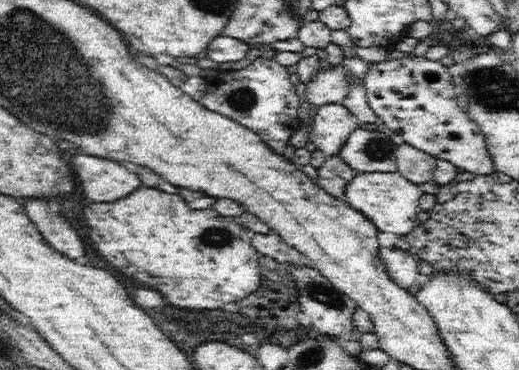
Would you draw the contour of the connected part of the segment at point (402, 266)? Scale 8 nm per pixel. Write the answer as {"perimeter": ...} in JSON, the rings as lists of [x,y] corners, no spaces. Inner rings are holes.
{"perimeter":[[[380,247],[378,250],[388,276],[397,285],[407,289],[416,282],[415,277],[419,275],[421,259],[415,253],[401,247]]]}

